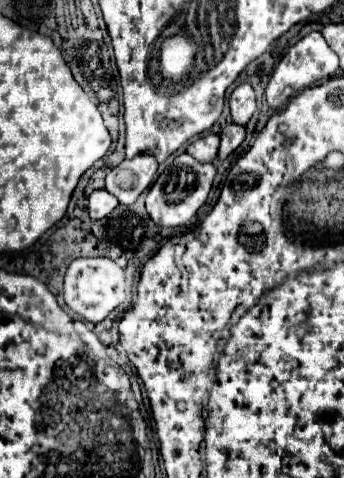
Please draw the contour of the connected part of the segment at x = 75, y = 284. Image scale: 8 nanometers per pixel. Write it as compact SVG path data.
M77 258L65 274L65 304L85 320L99 324L125 302L125 272L109 258Z

